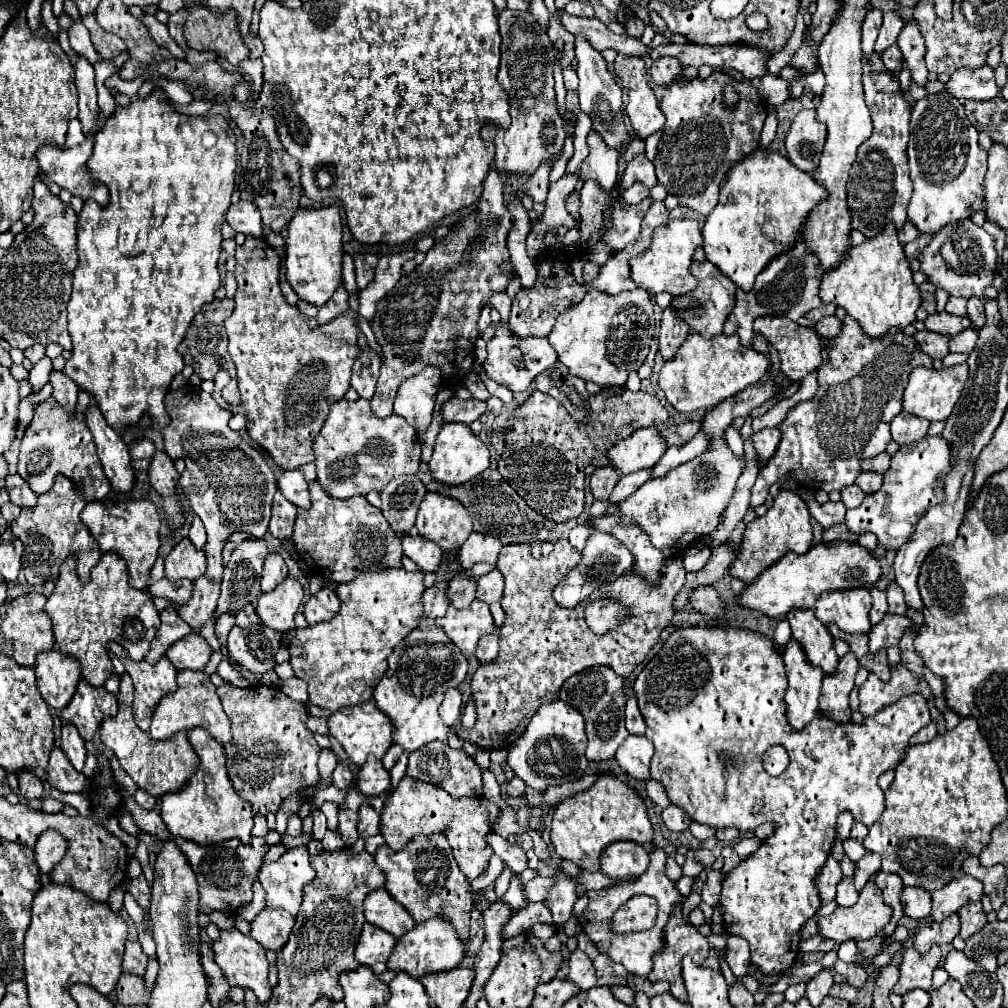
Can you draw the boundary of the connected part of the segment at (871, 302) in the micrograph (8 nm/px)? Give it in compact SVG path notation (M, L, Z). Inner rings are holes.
M888 224L878 236L864 240L860 246L852 246L846 262L822 276L820 298L824 304L844 308L870 338L882 338L892 328L904 330L910 326L920 306L920 290L912 282L912 270L904 246L898 242L896 226Z

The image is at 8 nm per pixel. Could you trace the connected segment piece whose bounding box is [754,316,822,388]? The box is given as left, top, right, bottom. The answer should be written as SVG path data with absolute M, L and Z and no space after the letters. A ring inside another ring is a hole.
M762 316L762 318L754 320L754 332L760 334L770 346L774 346L780 356L780 374L776 376L778 388L782 386L784 380L788 380L792 384L800 382L808 372L818 370L818 366L822 364L820 338L816 336L814 328L802 328L796 322L782 318L782 316Z

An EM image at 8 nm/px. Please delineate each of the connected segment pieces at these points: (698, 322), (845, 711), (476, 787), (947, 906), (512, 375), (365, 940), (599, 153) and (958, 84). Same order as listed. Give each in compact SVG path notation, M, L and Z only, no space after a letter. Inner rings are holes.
M694 260L690 266L690 272L694 272L694 278L698 282L696 288L690 292L690 300L688 300L688 294L682 294L682 296L674 296L670 304L676 310L676 316L690 326L690 334L700 334L702 338L714 338L722 332L724 320L728 318L728 314L734 308L736 286L714 264L710 264L706 260L702 260L702 262Z
M848 652L846 656L840 658L836 674L824 676L820 694L820 712L838 724L846 724L852 718L848 696L854 688L856 672L858 672L858 660L852 652Z
M430 742L430 746L422 746L422 750L410 752L406 776L422 780L422 782L430 782L434 786L440 786L440 788L444 788L448 794L452 794L456 798L482 796L482 772L476 766L474 758L468 756L464 750L450 748L444 742ZM410 766L416 772L410 772Z
M958 874L944 888L932 892L932 920L942 922L950 918L950 914L958 912L962 906L976 902L984 896L982 882L968 874Z
M500 322L496 336L488 342L488 360L482 366L488 378L506 386L512 392L518 392L526 390L534 382L534 378L550 368L556 360L556 350L548 342L548 338L516 338L510 334L510 328Z
M366 922L360 942L356 946L356 960L362 966L368 966L378 976L378 974L386 972L386 964L388 964L388 958L390 958L394 946L396 946L396 940L390 934L386 934L382 928Z
M594 129L590 130L587 142L589 154L580 166L580 180L596 180L604 192L610 192L616 180L618 154L602 142Z
M982 66L974 72L954 72L950 82L946 84L946 90L958 100L994 100L998 86L994 80L994 70L990 66Z

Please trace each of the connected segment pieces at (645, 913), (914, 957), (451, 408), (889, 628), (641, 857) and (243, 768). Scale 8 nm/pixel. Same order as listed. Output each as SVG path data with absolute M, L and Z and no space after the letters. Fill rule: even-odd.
M634 896L630 898L612 918L614 932L642 932L656 922L656 902L654 898Z
M934 946L928 954L920 954L914 948L906 948L902 954L904 954L904 960L900 964L900 980L896 982L892 992L898 994L898 996L904 996L906 992L910 992L914 988L930 990L932 972L942 962L940 948Z
M456 396L448 398L442 406L440 406L440 414L444 418L444 422L458 422L458 424L472 424L474 420L478 420L482 414L486 412L486 402L480 400L460 400Z
M886 614L880 624L872 628L870 636L870 652L878 654L880 650L888 650L892 646L898 646L902 634L906 628L912 626L912 620L908 616L894 616Z
M614 842L612 846L608 846L602 854L602 872L608 874L610 878L626 878L630 874L640 876L644 874L648 868L648 852L644 850L644 846L638 846L636 842Z
M224 684L216 690L216 694L218 694L228 718L232 720L232 740L224 746L228 778L230 778L236 794L252 806L254 814L278 812L280 804L288 796L302 792L308 786L314 786L320 782L320 772L318 772L320 746L316 744L314 734L306 728L308 714L306 714L304 704L290 700L276 686L264 686L264 684L254 684L244 690Z

